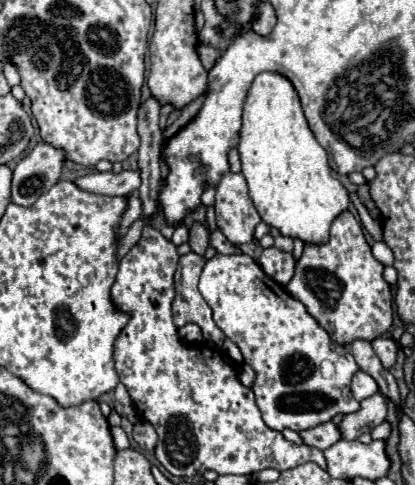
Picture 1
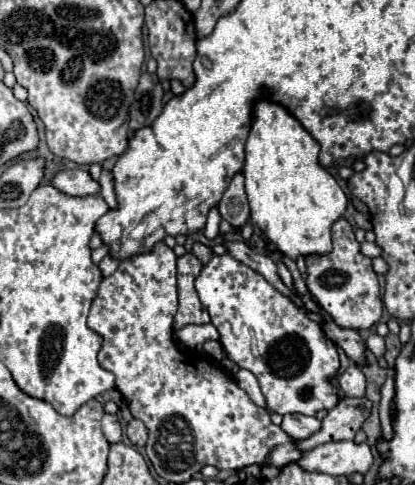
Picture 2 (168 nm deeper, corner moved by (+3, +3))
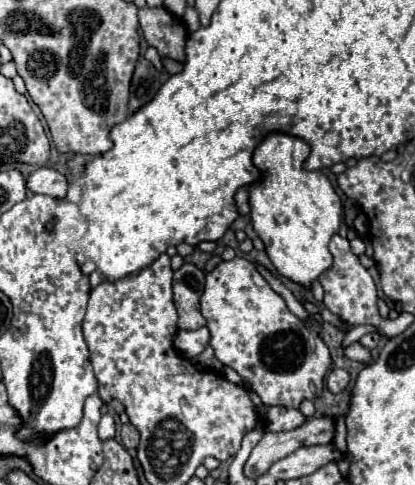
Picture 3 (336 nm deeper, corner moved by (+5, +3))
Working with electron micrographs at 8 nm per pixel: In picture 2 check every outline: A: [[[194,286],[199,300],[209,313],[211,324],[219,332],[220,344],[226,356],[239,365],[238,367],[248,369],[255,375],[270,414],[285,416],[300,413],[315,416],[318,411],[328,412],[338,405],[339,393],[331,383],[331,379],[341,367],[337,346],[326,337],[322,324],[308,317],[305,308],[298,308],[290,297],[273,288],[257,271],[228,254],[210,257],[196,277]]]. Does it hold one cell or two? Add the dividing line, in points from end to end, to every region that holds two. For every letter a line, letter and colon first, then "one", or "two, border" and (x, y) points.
A: one

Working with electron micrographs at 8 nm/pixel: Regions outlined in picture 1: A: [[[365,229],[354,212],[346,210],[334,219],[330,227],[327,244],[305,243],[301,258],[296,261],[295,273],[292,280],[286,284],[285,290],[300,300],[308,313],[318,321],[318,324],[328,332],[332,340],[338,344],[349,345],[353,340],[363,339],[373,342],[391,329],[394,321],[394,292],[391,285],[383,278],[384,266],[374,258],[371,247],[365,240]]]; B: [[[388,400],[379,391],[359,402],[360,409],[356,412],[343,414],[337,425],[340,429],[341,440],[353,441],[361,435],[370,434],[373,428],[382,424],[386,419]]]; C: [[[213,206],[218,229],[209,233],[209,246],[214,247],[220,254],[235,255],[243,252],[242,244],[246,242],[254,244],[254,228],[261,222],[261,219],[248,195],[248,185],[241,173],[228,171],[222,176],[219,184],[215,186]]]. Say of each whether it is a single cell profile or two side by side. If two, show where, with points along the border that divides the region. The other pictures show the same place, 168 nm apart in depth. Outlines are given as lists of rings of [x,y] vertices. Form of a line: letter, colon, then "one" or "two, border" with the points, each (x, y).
A: one
B: one
C: two, border (219, 228), (219, 231), (228, 240), (241, 248)

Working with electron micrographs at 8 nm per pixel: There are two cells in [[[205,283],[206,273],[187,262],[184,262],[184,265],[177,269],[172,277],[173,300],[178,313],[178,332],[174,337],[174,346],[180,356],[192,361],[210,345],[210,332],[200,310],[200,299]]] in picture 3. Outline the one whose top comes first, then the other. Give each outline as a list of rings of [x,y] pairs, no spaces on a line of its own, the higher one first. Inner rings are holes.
[[[184,262],[184,265],[173,273],[172,292],[178,313],[178,330],[195,330],[206,326],[200,310],[205,283],[206,273],[192,263]]]
[[[207,326],[195,330],[178,330],[174,337],[176,352],[194,361],[210,345],[210,332]]]

